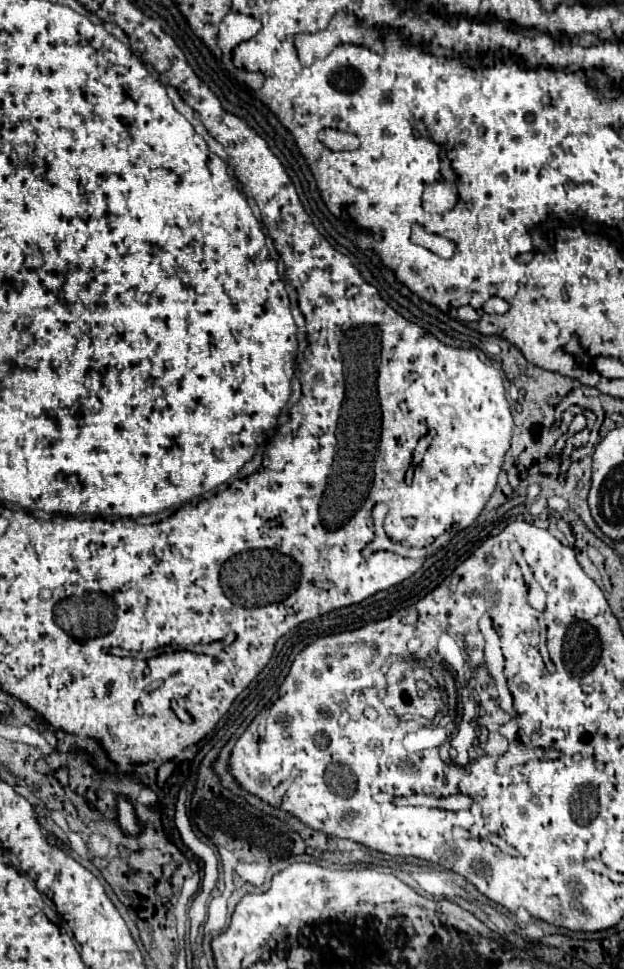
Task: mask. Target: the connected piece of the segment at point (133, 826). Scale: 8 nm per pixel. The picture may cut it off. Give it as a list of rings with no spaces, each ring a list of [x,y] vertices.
[[[124,797],[118,799],[118,817],[120,817],[122,829],[128,835],[138,835],[140,833],[140,823],[136,819],[136,811],[134,811],[134,807]]]

